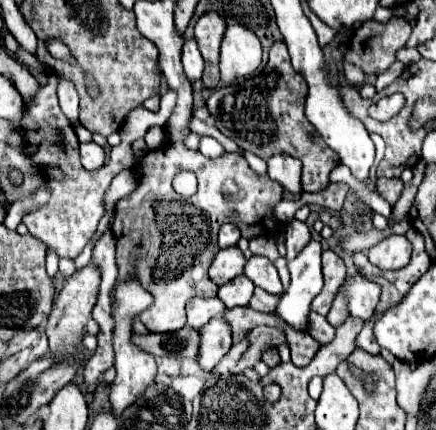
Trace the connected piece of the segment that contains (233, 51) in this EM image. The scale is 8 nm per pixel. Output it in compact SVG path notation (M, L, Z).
M228 25L220 49L222 81L228 85L238 79L246 79L260 67L260 63L262 45L258 37L242 25Z

